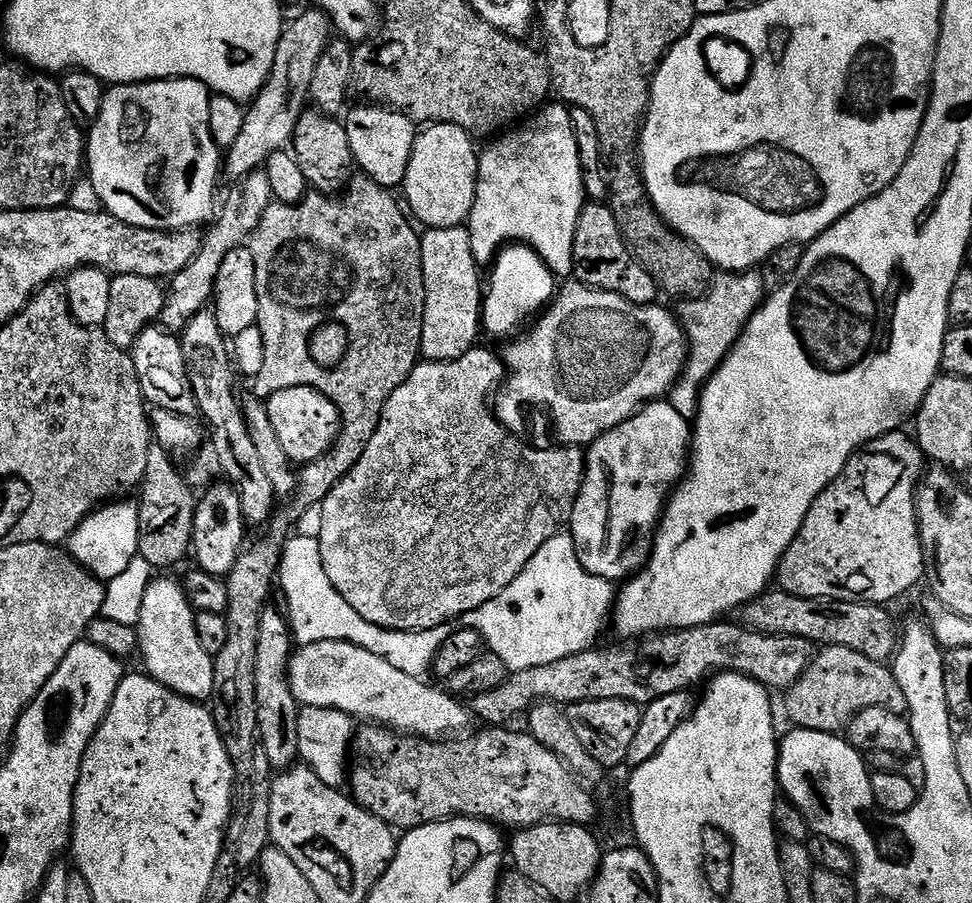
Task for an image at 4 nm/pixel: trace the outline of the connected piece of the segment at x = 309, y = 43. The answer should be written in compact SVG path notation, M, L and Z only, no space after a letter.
M311 10L312 12L304 12L301 16L296 16L287 21L284 25L284 32L280 35L280 41L278 42L278 50L274 54L274 66L270 70L270 74L268 75L268 81L262 86L262 90L259 94L256 95L256 99L251 101L247 105L244 117L246 118L246 123L242 126L242 135L234 141L234 146L230 146L226 150L226 155L222 160L222 172L225 177L229 176L229 181L235 182L240 180L244 176L250 175L250 173L255 172L257 170L263 169L264 165L268 163L268 159L270 158L270 154L274 154L275 152L283 152L285 149L289 147L292 143L292 135L296 133L298 130L298 122L301 118L304 117L306 109L310 104L310 97L308 95L308 91L310 90L310 82L314 82L314 66L318 66L318 58L322 58L322 52L326 50L326 46L328 45L329 40L333 39L334 29L332 26L332 21L329 20L328 15L325 12L321 12L319 10Z

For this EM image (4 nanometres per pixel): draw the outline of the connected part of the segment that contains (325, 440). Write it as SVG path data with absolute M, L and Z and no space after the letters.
M279 388L267 397L270 422L293 465L303 466L322 458L331 451L340 434L340 411L313 388Z

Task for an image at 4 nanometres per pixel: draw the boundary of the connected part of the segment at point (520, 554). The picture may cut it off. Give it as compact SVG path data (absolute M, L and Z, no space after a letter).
M477 346L471 348L462 358L450 362L421 362L390 394L386 406L382 410L382 418L378 430L374 430L374 438L370 438L370 446L366 446L366 454L362 454L360 461L330 490L330 494L319 505L320 511L320 553L322 554L322 566L326 570L326 578L334 582L334 590L366 618L366 622L374 622L374 626L382 626L399 632L421 632L437 628L443 624L452 624L459 621L467 612L478 610L486 602L490 602L542 550L542 546L550 538L554 538L571 521L574 504L580 493L580 487L584 481L584 462L586 452L580 446L555 446L545 452L539 452L531 448L524 440L519 440L515 431L509 430L501 424L494 411L494 393L505 383L506 369L503 359L496 356L488 348Z

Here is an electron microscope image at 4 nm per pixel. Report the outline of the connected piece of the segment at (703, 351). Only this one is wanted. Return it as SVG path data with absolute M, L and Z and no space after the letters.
M759 271L729 272L720 274L712 281L712 289L697 300L683 301L679 306L678 319L688 338L688 363L670 393L670 402L682 418L695 421L700 413L700 396L708 379L716 373L718 366L743 334L744 327L766 299L764 280Z

